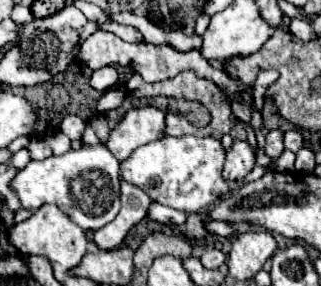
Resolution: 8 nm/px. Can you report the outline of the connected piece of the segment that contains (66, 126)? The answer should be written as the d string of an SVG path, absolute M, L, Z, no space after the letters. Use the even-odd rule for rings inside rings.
M66 115L60 121L60 131L64 135L68 135L72 141L74 139L82 139L82 131L84 131L84 121L78 115Z

